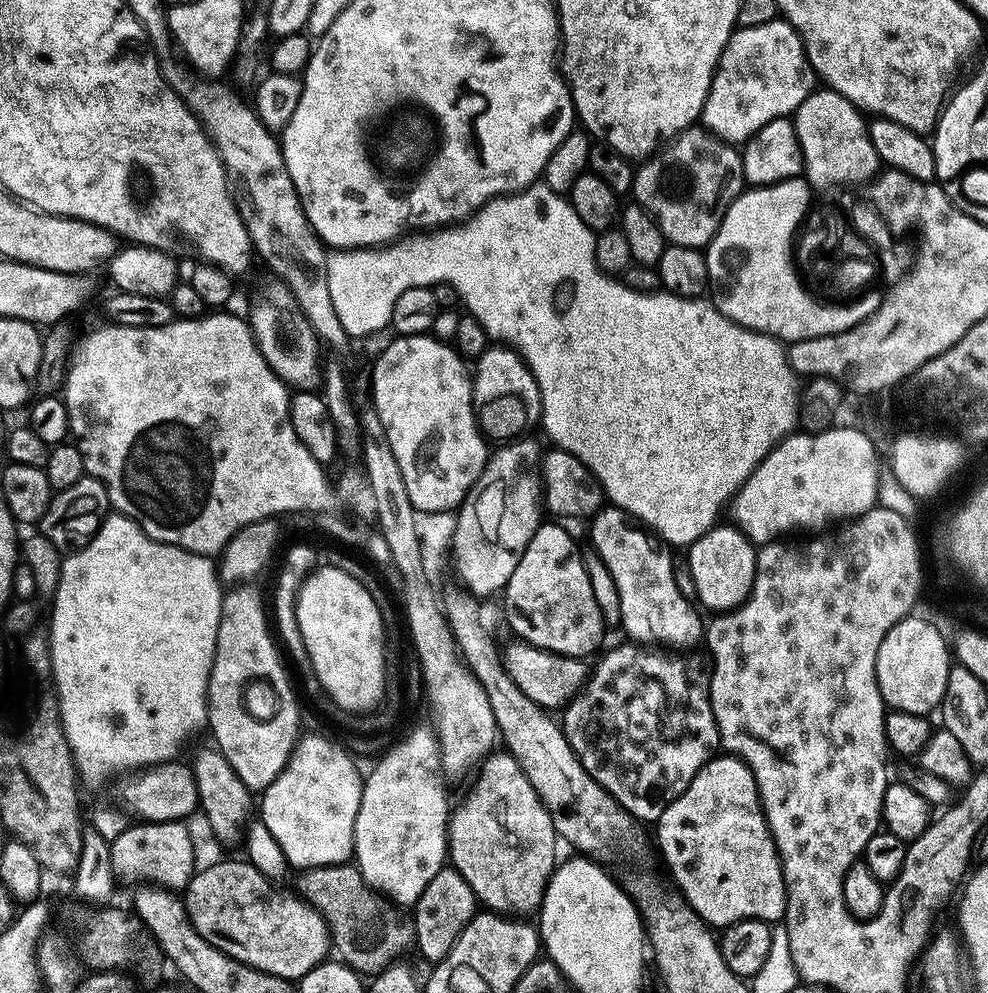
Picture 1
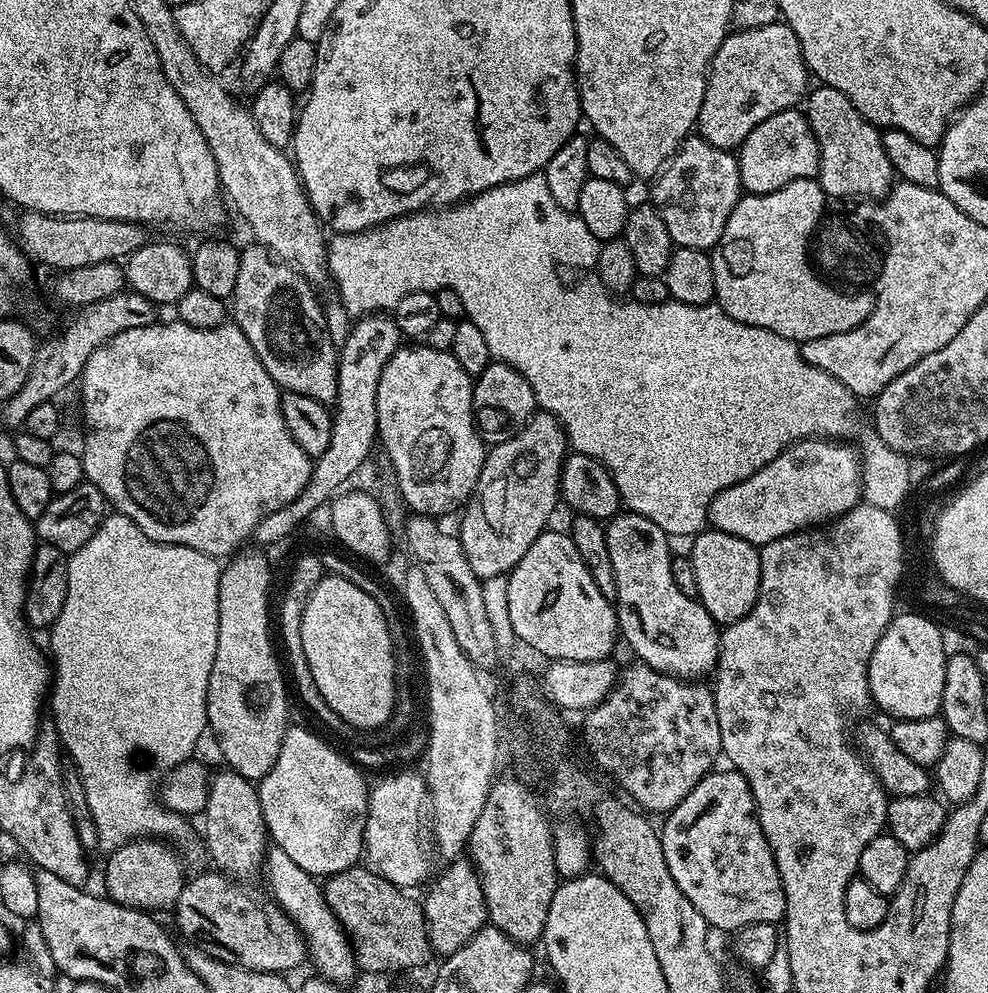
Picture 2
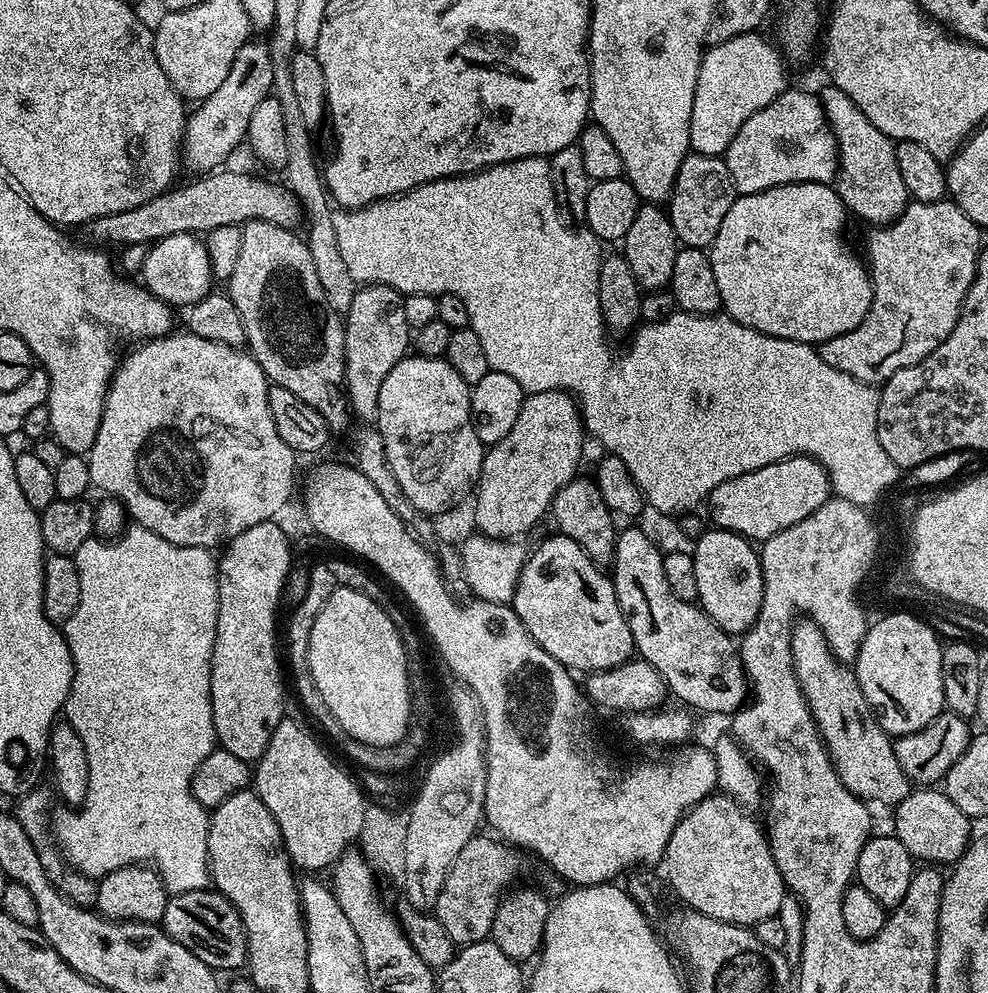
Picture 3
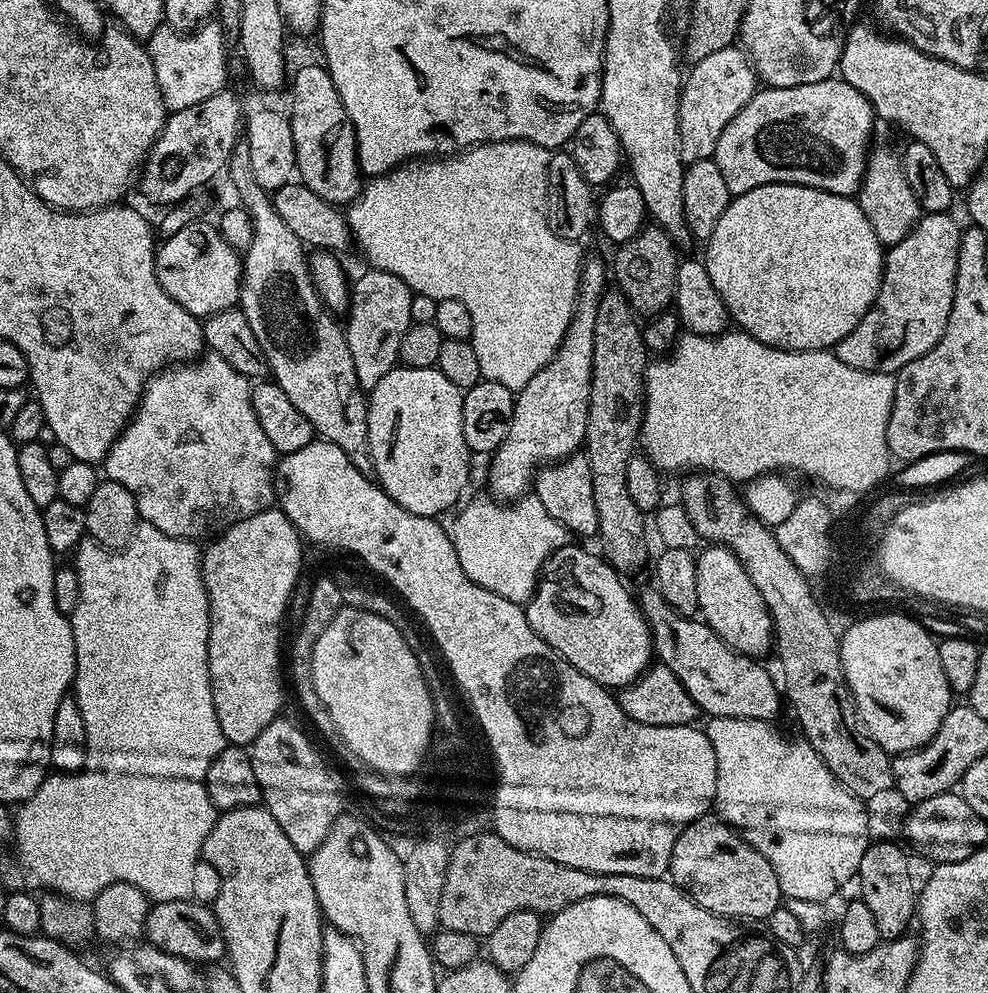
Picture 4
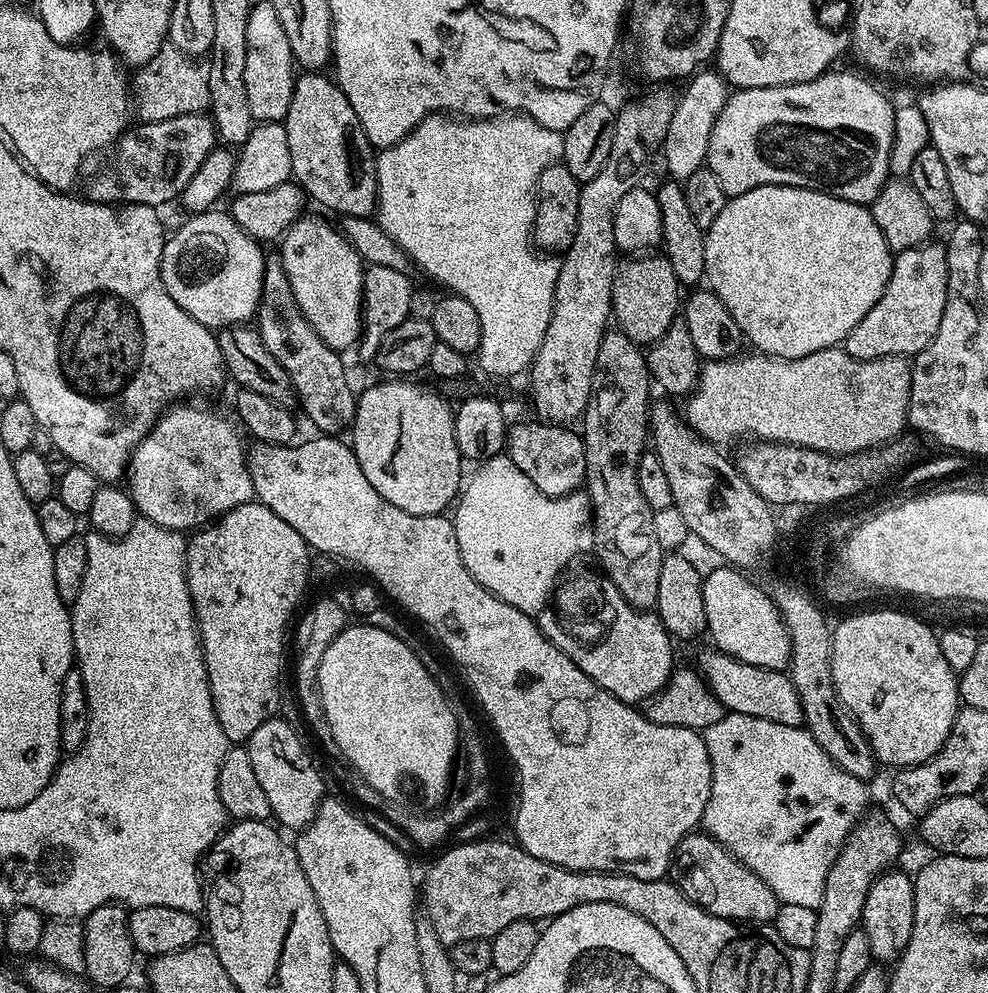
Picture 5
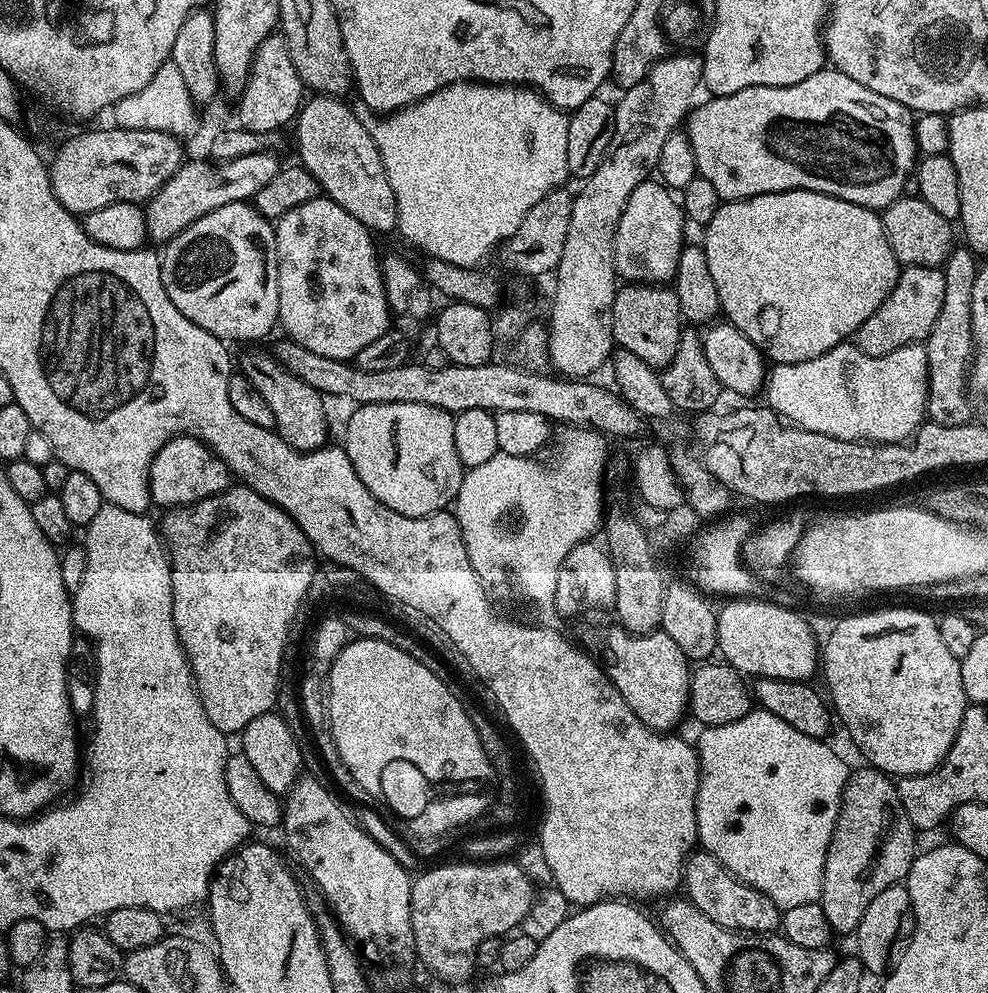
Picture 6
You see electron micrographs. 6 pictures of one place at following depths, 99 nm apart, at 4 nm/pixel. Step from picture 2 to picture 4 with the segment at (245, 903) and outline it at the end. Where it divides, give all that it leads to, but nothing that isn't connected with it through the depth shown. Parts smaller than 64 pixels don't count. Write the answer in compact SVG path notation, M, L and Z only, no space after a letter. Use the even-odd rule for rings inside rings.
M195 899L153 903L144 923L143 939L166 954L191 960L197 966L212 966L226 956L222 930L218 926L215 911L209 905L207 908L204 904L196 903Z

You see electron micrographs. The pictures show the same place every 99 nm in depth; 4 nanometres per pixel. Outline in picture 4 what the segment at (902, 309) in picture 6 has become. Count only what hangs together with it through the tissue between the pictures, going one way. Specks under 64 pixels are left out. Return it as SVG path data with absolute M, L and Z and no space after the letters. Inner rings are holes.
M929 212L921 215L920 221L910 230L910 234L906 234L906 238L902 238L902 242L891 245L891 247L885 251L884 277L880 283L878 298L874 298L870 310L866 310L862 322L858 322L858 326L854 326L854 328L850 330L850 334L846 334L846 338L842 338L842 342L836 344L834 351L838 359L846 362L846 366L854 366L854 370L870 370L871 372L895 374L899 372L902 366L914 362L914 358L922 358L922 354L926 354L935 346L938 338L942 338L942 330L946 330L946 322L950 318L950 306L954 302L954 282L958 274L958 246L960 245L961 231L961 225L956 225L956 220L952 217L952 214L948 212Z

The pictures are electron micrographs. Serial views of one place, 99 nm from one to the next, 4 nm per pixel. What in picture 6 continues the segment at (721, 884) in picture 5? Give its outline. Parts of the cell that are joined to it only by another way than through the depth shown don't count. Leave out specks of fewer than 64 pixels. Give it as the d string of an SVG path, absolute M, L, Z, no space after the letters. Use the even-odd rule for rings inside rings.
M703 850L693 851L688 859L684 861L682 888L683 891L688 891L685 893L687 899L692 901L693 906L698 910L702 910L702 914L709 916L719 928L732 928L735 932L772 934L780 927L782 909L770 898L766 898L766 894L754 890L749 884L742 883L736 876L731 876L709 852Z

